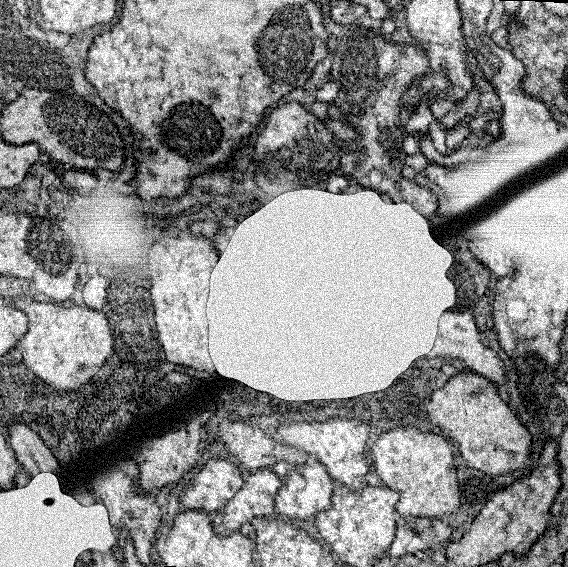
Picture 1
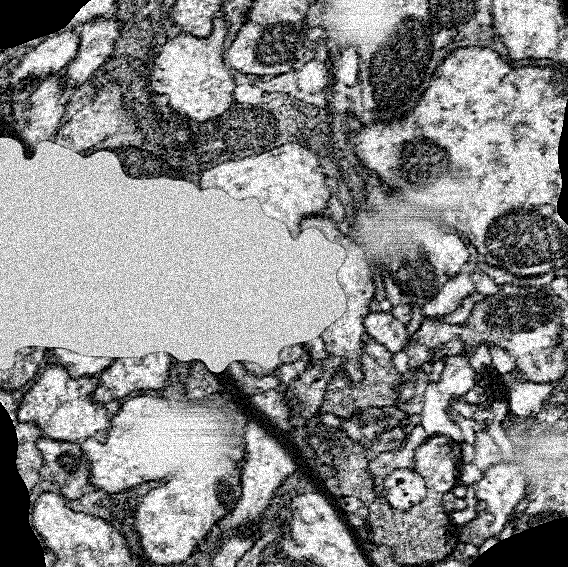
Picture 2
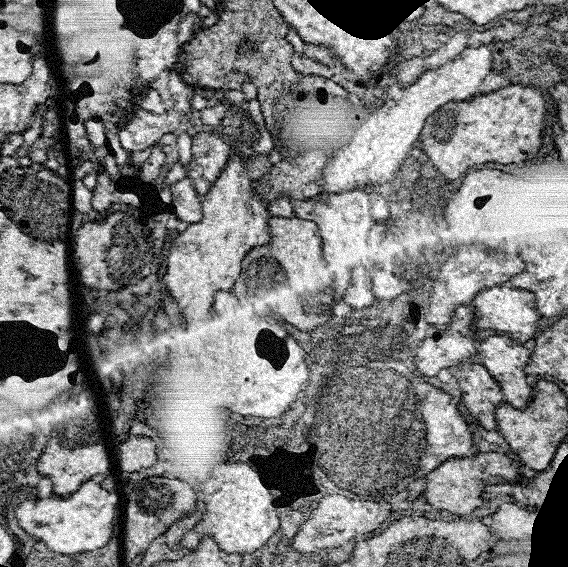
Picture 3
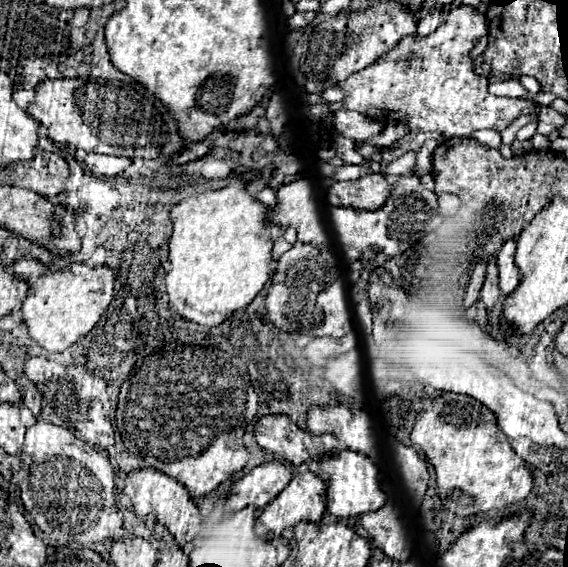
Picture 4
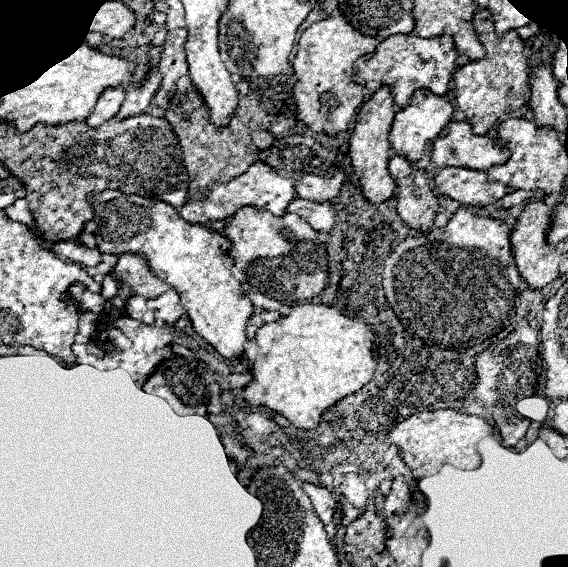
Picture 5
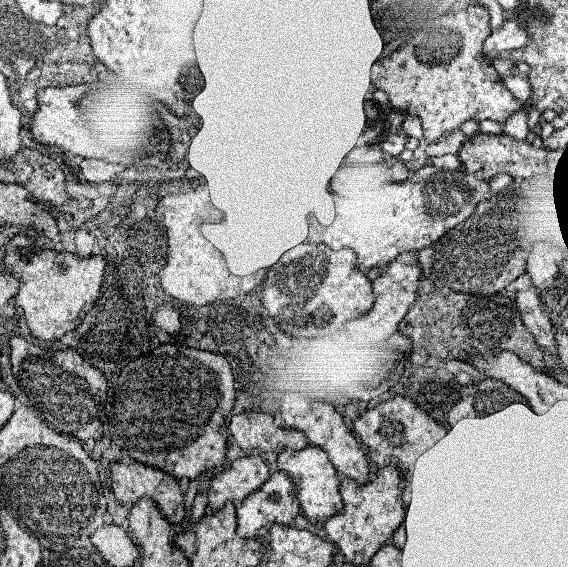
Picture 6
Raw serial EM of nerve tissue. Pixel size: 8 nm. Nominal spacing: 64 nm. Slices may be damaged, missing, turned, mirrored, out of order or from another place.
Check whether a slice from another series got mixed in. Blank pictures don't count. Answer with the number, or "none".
none

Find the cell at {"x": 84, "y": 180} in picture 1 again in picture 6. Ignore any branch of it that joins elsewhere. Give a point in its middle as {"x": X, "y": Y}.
{"x": 96, "y": 171}

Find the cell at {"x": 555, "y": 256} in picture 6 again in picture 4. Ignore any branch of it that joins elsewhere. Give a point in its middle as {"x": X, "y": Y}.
{"x": 510, "y": 275}

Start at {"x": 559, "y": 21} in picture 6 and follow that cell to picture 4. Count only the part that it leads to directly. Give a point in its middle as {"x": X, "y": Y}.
{"x": 533, "y": 36}

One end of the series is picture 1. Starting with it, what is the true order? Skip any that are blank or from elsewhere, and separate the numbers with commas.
1, 2, 3, 4, 5, 6

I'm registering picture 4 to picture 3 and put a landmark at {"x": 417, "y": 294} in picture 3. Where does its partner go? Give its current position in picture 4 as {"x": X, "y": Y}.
{"x": 334, "y": 404}

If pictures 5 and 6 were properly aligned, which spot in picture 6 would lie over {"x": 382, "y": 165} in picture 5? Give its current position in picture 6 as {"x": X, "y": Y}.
{"x": 310, "y": 435}

